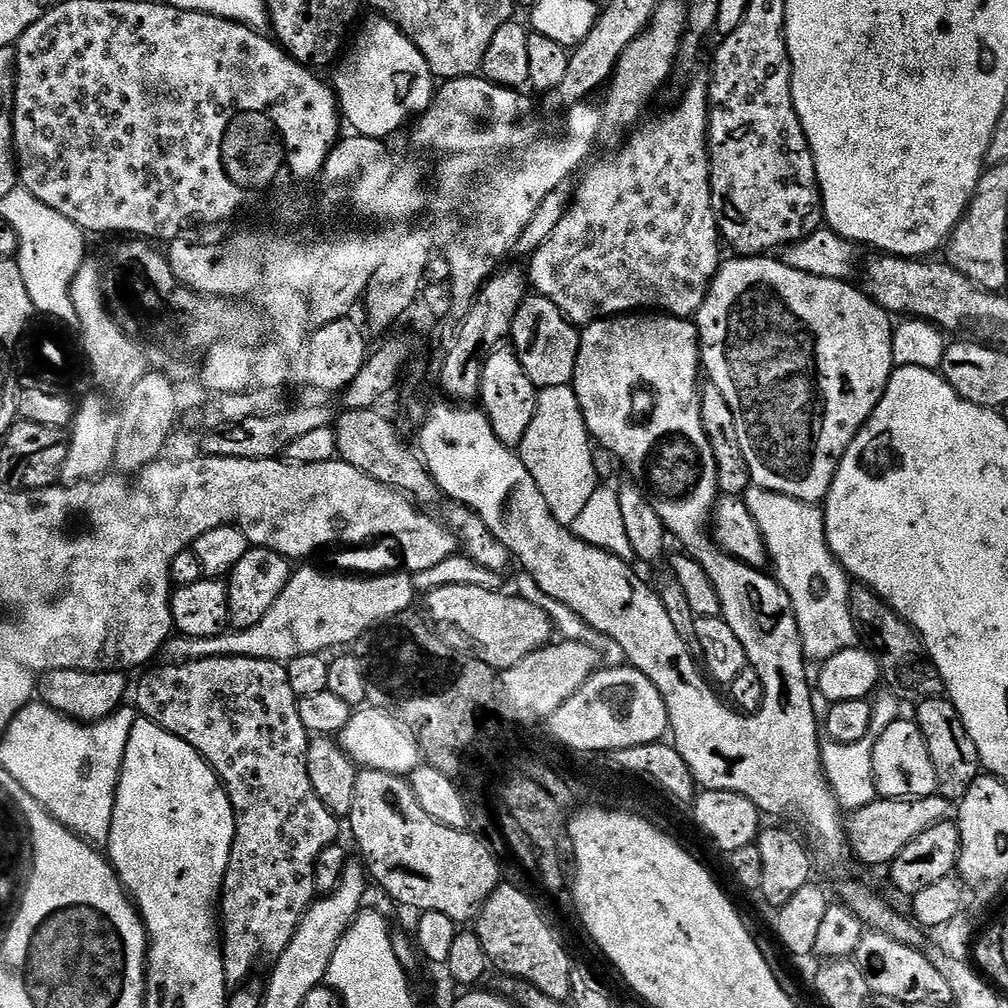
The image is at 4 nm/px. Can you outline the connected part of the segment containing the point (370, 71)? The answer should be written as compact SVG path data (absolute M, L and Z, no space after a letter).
M379 14L371 18L373 20L365 19L359 25L360 33L357 34L356 41L355 36L351 41L343 57L344 64L342 60L335 65L334 91L343 119L347 123L349 120L359 135L384 140L404 123L407 125L426 111L438 84L426 58L422 58L414 42L410 42L410 38L406 38L398 26Z

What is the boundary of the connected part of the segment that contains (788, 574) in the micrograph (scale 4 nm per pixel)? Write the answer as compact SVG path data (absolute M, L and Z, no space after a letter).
M755 486L742 499L754 522L758 522L758 530L762 530L775 580L790 594L805 657L822 662L838 650L857 647L858 625L850 610L850 577L830 550L823 511L817 505Z

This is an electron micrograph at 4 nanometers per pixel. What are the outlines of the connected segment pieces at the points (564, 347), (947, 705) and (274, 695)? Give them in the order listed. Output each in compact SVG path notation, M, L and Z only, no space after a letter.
M535 294L524 297L514 314L510 344L516 349L530 382L534 382L537 389L571 385L578 362L580 332L577 325L568 323L550 298Z
M944 696L920 701L915 705L914 712L915 722L922 730L922 738L926 738L926 750L930 750L930 758L934 762L937 793L942 798L958 802L966 790L970 790L974 778L982 774L978 746L974 746L974 738L970 738L970 730L966 730L952 701Z
M211 656L201 660L182 660L179 662L164 662L161 668L153 667L153 672L145 671L140 685L136 688L136 704L134 708L143 719L162 726L170 734L182 738L204 759L216 772L220 783L224 785L226 794L230 798L230 806L234 810L236 819L236 833L230 850L230 862L224 879L224 890L220 894L220 906L218 909L218 920L222 925L222 947L224 949L224 973L229 985L240 986L244 979L255 970L256 964L263 960L271 961L284 953L286 946L294 938L302 918L308 913L308 908L313 900L317 899L318 893L314 882L314 870L318 862L318 854L326 846L337 843L340 832L341 821L326 806L322 806L322 798L314 794L314 786L310 786L310 774L306 774L306 750L310 733L306 726L302 726L302 718L298 715L300 705L298 697L290 686L287 667L279 660L263 660L262 658L250 658L249 656Z

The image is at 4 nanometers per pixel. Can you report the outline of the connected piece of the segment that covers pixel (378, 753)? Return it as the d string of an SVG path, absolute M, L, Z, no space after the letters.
M360 706L353 711L350 722L338 733L340 745L344 753L364 770L389 772L395 776L411 777L415 768L421 767L422 753L417 733L411 727L400 725L399 715L391 716L389 709L376 709Z

